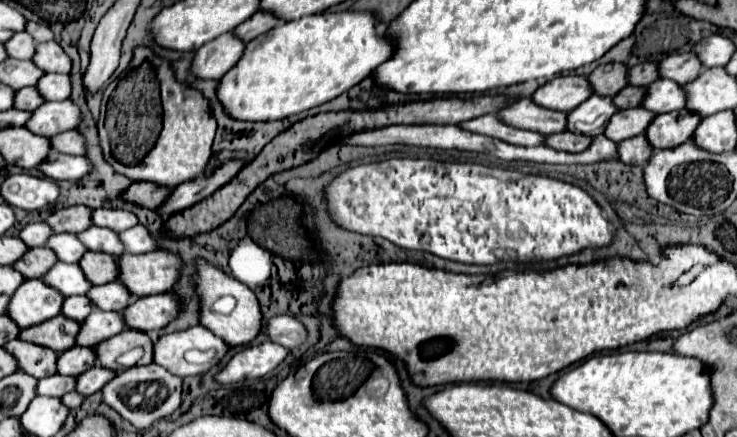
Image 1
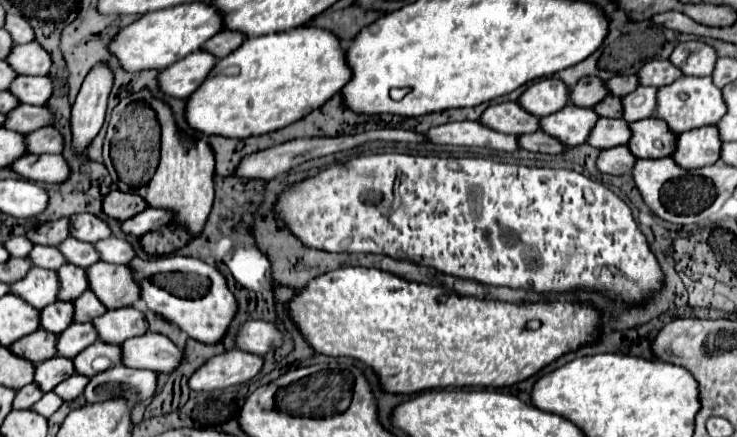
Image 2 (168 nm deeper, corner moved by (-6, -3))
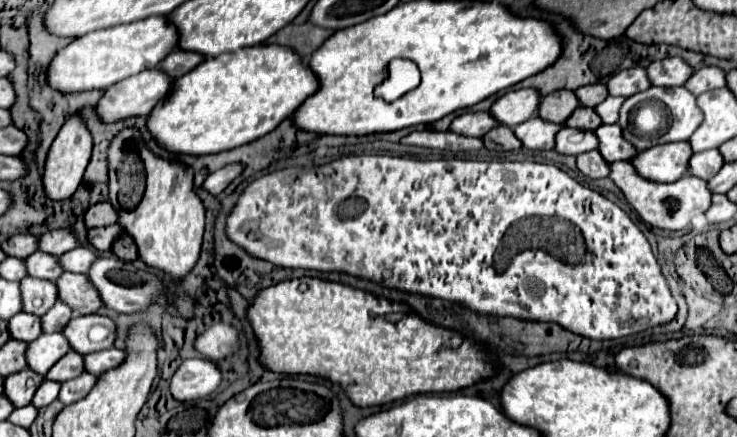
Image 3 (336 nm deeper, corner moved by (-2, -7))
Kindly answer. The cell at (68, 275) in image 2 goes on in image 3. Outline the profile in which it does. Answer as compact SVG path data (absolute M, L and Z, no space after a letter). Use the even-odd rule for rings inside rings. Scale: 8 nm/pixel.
M25 277L21 281L21 291L25 295L25 311L33 315L45 315L59 301L59 289L55 281Z

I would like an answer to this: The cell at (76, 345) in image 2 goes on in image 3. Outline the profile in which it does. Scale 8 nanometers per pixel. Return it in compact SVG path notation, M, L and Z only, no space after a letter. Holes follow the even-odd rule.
M53 333L53 335L41 335L41 339L35 339L29 343L29 367L41 375L49 371L65 353L69 353L71 345L65 335Z

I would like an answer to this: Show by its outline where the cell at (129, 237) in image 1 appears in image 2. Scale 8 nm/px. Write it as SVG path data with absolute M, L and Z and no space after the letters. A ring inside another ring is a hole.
M115 237L101 239L101 241L93 243L93 247L99 253L99 259L105 263L115 263L115 265L123 263L125 265L135 257L133 247L125 239L115 239Z

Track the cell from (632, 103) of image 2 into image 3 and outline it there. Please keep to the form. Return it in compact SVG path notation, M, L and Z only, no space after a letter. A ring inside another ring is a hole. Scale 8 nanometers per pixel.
M607 97L603 103L599 103L595 107L595 111L601 115L603 123L617 123L623 101L625 101L623 97Z

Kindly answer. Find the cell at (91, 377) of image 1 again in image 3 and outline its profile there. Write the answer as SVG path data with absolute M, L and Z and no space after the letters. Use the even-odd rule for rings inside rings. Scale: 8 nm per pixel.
M55 381L43 383L43 385L37 389L35 397L33 397L33 405L35 405L35 407L47 407L47 405L51 405L51 403L57 399L59 391L61 391L61 383L55 383Z

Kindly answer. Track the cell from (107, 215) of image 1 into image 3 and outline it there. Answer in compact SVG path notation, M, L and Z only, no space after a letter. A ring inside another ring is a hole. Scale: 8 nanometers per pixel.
M67 227L67 229L53 229L53 231L45 233L41 237L41 247L39 249L45 251L45 253L63 255L63 253L75 249L75 247L79 247L79 239L77 239L75 231Z

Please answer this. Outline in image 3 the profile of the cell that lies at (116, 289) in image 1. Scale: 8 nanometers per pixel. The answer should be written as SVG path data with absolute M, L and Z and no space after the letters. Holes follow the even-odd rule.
M57 301L57 303L51 307L51 311L47 311L47 313L45 313L45 317L41 317L41 319L43 319L45 333L63 331L71 317L73 317L73 309L69 309L69 307L67 307L67 303L63 305L63 301Z

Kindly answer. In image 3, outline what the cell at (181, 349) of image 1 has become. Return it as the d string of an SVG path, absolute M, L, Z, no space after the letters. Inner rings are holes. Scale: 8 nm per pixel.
M105 349L105 351L97 351L97 353L89 353L85 355L85 371L101 375L109 369L119 367L125 361L127 353L123 349Z

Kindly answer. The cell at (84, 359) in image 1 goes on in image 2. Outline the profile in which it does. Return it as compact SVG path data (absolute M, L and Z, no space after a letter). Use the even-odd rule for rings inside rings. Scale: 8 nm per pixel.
M53 357L37 365L33 381L37 383L37 387L41 387L43 393L47 393L69 375L73 375L73 361L65 357Z

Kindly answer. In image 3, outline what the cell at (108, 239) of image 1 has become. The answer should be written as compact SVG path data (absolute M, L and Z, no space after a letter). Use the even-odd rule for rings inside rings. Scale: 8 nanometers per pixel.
M35 251L33 255L29 255L27 261L27 271L31 277L39 277L39 279L49 279L49 281L57 281L61 271L61 265L57 263L59 257L53 257L51 253L47 255L45 251Z

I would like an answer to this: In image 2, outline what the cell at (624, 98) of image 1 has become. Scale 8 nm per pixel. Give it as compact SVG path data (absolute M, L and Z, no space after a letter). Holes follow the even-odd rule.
M613 95L601 99L601 103L597 103L593 107L593 111L597 111L599 117L621 117L621 113L623 113L621 109L623 109L621 107L621 99L613 97Z

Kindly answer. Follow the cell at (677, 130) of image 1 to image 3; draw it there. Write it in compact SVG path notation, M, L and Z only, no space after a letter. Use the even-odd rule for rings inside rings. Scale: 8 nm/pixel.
M603 125L601 129L595 129L595 135L599 137L601 143L601 155L613 163L613 161L629 161L633 159L639 149L633 147L633 143L629 143L623 137L623 129L619 125Z

